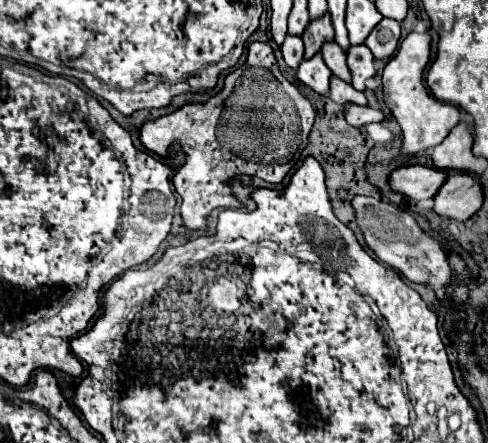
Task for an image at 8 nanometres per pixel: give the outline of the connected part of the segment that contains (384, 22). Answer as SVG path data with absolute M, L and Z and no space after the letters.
M382 18L368 34L364 44L372 50L376 58L390 58L398 48L398 40L400 40L400 24L396 20Z

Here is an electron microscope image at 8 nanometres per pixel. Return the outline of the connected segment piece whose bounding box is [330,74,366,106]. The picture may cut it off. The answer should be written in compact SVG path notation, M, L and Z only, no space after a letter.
M334 74L330 78L330 98L334 102L338 102L340 106L344 102L354 102L354 104L360 104L360 106L366 104L366 98L364 98L362 92L358 92L356 88L352 88L348 82L340 82L340 78L336 78Z

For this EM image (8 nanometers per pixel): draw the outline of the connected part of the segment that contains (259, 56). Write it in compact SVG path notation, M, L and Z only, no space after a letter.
M252 42L248 46L248 66L264 66L264 70L272 70L272 74L276 74L276 78L280 78L280 68L276 62L276 56L272 52L272 48L266 42Z

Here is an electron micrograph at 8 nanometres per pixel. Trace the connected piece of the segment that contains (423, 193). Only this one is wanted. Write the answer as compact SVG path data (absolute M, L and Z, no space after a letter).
M400 166L390 174L388 184L392 186L394 192L404 194L412 200L430 200L444 184L444 180L446 174L438 168Z

